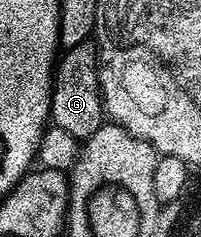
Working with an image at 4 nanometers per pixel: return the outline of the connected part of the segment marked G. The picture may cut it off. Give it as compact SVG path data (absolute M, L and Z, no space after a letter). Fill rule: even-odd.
M87 42L72 46L61 53L54 70L54 89L50 99L50 120L53 127L68 130L72 138L84 142L104 123L102 87L98 77L98 46Z

